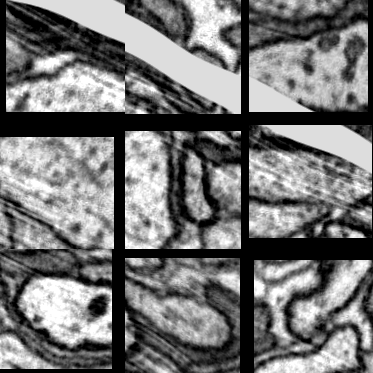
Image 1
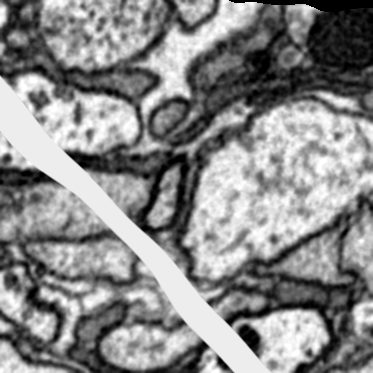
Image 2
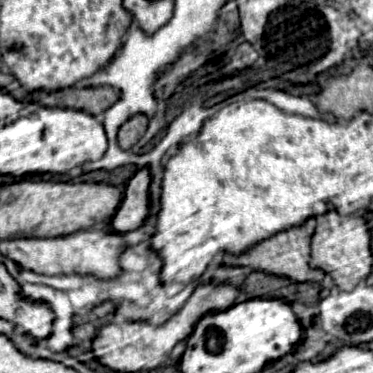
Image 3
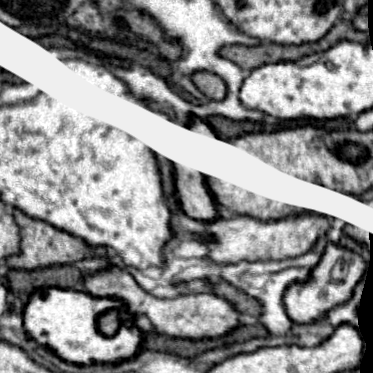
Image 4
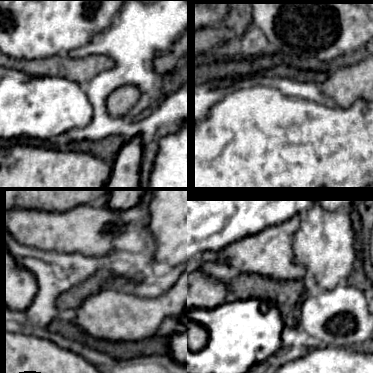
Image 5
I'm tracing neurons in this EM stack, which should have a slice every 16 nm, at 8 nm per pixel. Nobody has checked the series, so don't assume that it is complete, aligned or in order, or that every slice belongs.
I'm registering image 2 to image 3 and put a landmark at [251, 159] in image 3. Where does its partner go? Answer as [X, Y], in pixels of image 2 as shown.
[300, 159]

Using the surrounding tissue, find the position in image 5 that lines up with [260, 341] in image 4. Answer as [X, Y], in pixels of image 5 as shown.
[53, 335]

